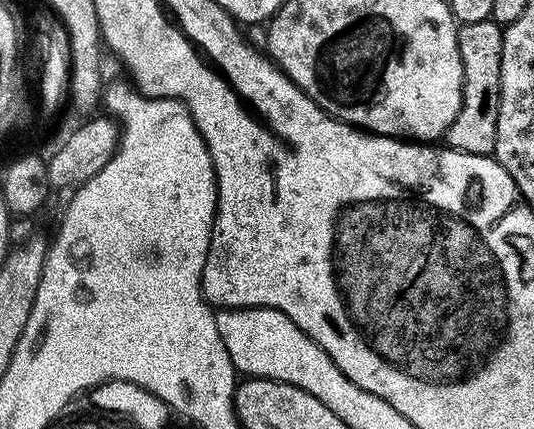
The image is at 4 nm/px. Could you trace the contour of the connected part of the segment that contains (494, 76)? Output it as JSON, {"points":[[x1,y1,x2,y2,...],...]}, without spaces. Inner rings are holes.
{"points":[[490,18,463,24,457,30,457,45,463,62,463,98,461,109,447,133,448,147,456,152,493,156,495,130,501,101,501,47,505,41,502,25]]}

